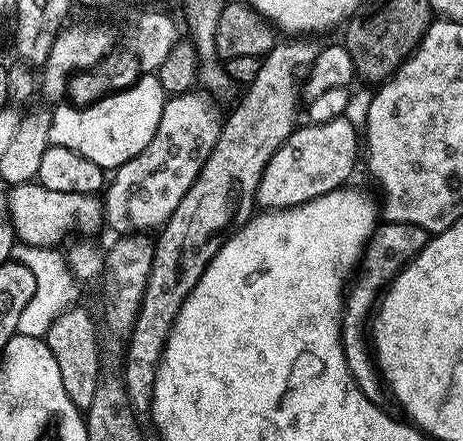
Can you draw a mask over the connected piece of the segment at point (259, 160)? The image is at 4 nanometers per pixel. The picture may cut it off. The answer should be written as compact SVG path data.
M293 35L278 40L266 57L260 58L258 74L247 85L241 102L224 118L221 134L207 155L195 183L171 211L171 219L156 234L151 273L135 327L127 338L123 380L134 410L145 411L153 397L153 384L161 352L169 338L179 307L191 295L205 268L234 228L233 220L244 223L254 216L259 179L275 151L298 128L297 104L302 104L305 80L313 70L322 42L313 35Z

